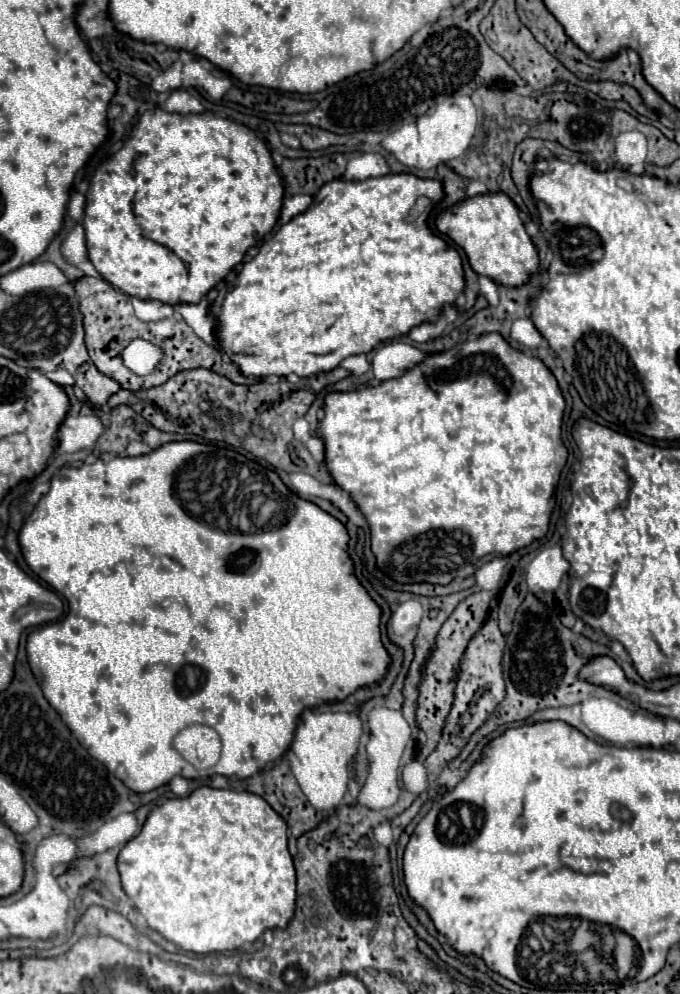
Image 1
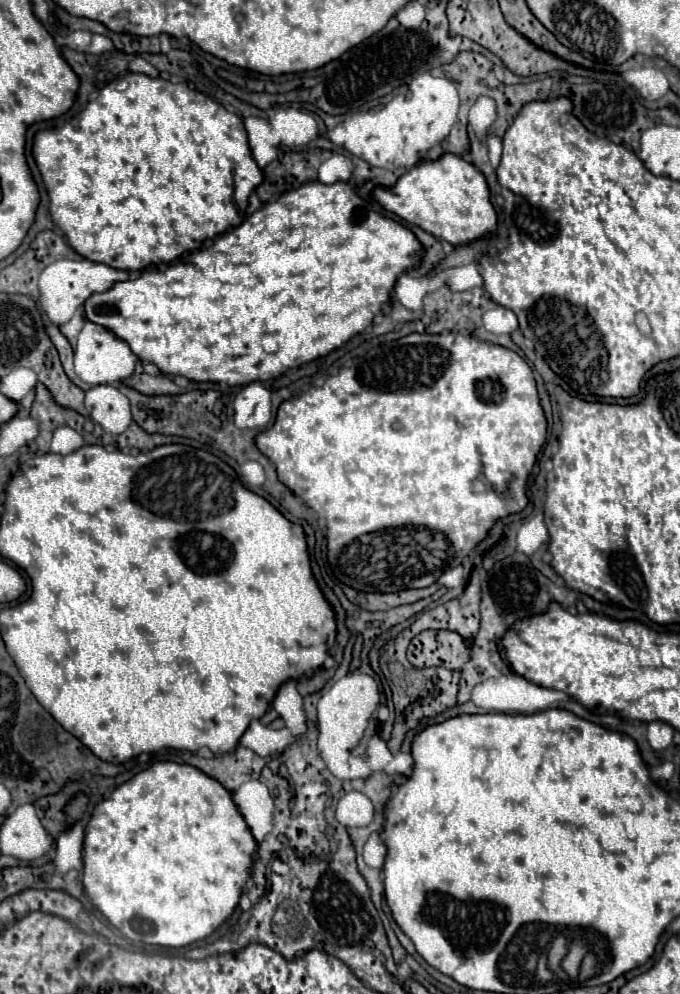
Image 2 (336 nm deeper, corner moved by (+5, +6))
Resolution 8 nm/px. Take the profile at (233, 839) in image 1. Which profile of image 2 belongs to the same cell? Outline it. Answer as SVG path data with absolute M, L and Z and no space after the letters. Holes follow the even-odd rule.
M159 761L159 763L153 763L149 769L137 773L131 781L117 787L113 791L111 799L99 801L99 805L93 809L91 821L85 829L83 851L85 851L85 867L83 867L85 893L93 901L93 905L109 919L111 925L115 925L125 937L129 937L133 941L143 941L149 945L163 945L163 947L187 947L195 941L203 941L209 935L213 935L231 917L231 913L239 905L243 887L251 879L253 853L257 851L257 841L255 841L249 825L245 823L243 815L239 813L231 791L227 791L217 779L205 775L203 771L199 771L197 767L191 767L191 765Z

